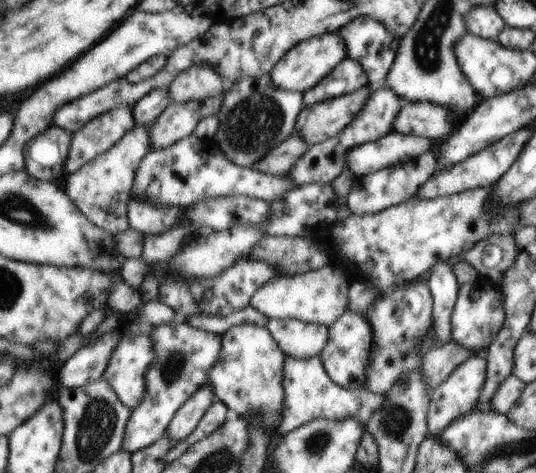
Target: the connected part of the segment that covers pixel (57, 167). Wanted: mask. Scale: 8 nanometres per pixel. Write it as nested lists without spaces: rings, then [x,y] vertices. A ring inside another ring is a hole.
[[[52,126],[37,135],[25,148],[26,171],[39,180],[54,182],[66,172],[73,133]]]

